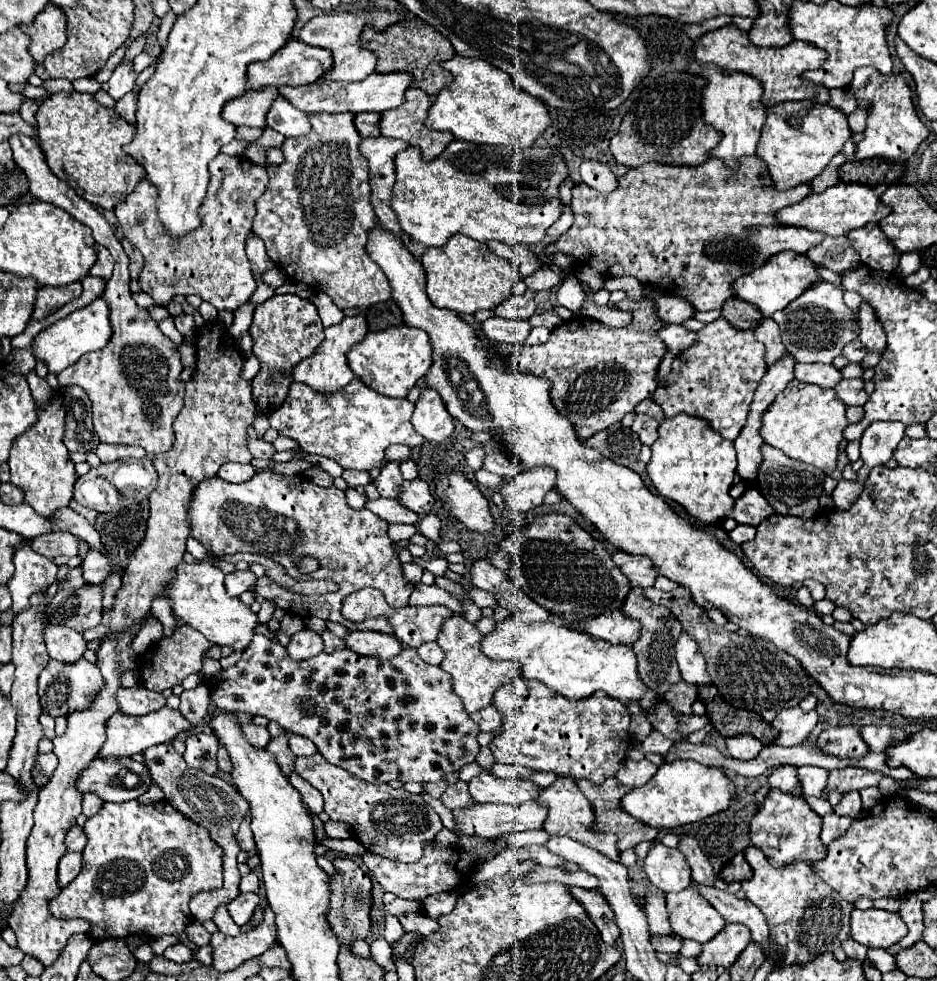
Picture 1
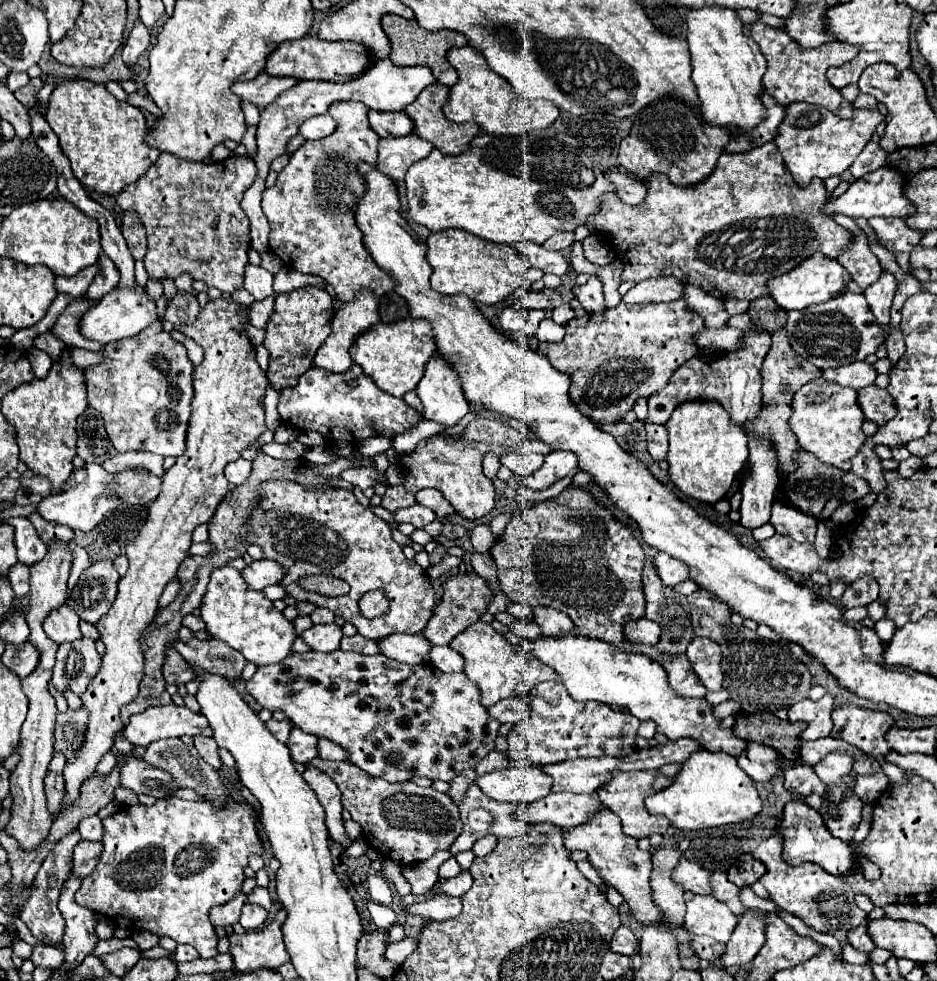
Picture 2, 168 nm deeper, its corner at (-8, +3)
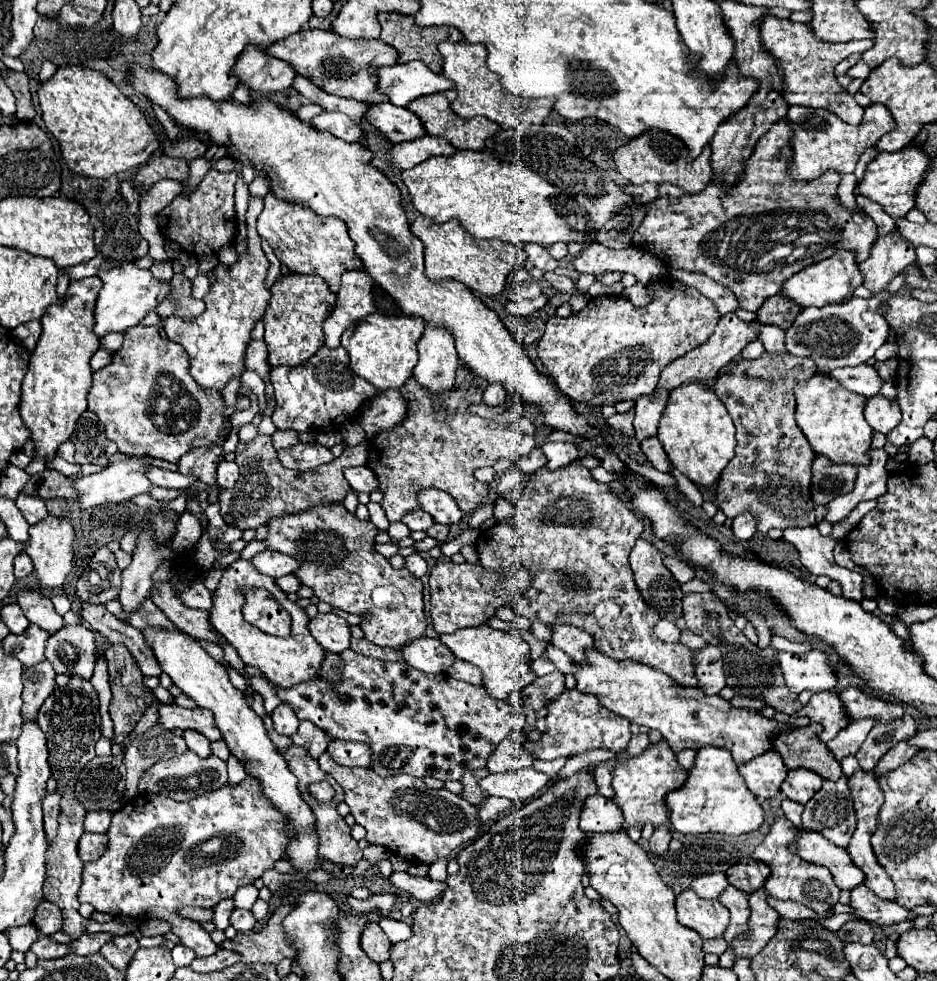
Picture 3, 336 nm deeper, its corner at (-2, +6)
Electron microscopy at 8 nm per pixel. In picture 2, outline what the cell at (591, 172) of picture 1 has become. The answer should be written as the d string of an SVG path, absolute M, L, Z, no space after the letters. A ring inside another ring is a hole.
M607 171L605 175L615 185L615 193L617 193L617 197L621 197L621 201L625 201L629 205L637 205L643 201L647 189L639 179L635 179L633 175L621 175L615 171Z

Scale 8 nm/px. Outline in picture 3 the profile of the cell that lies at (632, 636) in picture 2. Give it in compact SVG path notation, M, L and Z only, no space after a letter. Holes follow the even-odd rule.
M659 620L657 626L655 626L655 634L663 642L679 642L681 630L673 622L669 622L669 620Z

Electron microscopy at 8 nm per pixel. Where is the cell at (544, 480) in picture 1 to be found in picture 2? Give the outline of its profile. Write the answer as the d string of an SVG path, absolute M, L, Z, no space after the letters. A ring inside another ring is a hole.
M551 451L545 457L545 463L531 477L525 479L525 485L533 491L545 491L575 467L577 467L577 457L571 451Z

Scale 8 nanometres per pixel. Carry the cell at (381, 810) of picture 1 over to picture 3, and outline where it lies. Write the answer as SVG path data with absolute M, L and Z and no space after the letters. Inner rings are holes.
M327 752L319 756L319 766L345 790L345 802L357 824L367 830L367 840L385 846L405 860L419 860L417 864L429 866L439 858L451 856L479 832L481 822L477 806L449 790L429 790L421 778L409 774L381 778L371 768L339 766Z

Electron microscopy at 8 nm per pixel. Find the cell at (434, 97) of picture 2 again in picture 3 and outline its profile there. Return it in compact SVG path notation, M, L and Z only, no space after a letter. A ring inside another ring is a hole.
M449 92L429 94L429 96L421 96L421 98L413 100L407 108L409 108L411 112L415 112L415 114L421 118L421 122L423 122L427 134L445 138L445 140L451 142L457 150L481 150L483 144L485 144L485 140L491 138L491 136L499 130L499 126L497 126L495 122L487 120L487 118L469 118L469 120L459 118L459 116L451 110L451 98L453 98L453 96L451 96Z

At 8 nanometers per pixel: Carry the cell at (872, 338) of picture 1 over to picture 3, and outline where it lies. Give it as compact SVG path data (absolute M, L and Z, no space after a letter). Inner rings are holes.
M897 230L893 234L887 234L887 236L879 236L875 246L871 248L871 256L861 262L861 272L863 272L863 286L869 288L873 294L879 294L889 282L893 276L897 276L903 268L907 268L909 264L915 262L915 246L909 244L909 240L905 240Z

